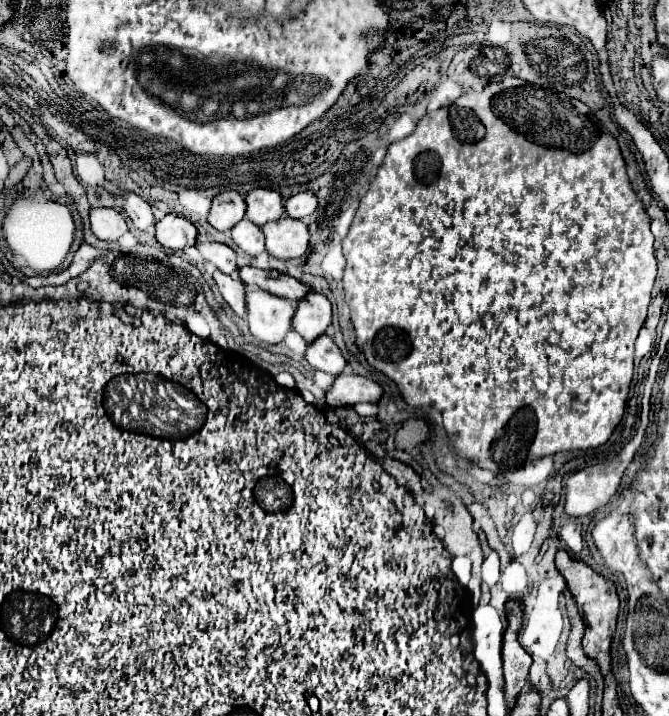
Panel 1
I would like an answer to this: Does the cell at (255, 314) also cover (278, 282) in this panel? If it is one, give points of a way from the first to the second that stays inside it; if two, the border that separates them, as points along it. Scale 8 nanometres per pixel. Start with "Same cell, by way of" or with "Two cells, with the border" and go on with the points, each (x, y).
Two cells, with the border (245, 286), (256, 285), (256, 287), (264, 289), (264, 291), (269, 291), (272, 295), (285, 297), (291, 301)

